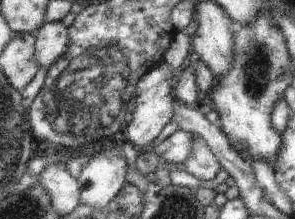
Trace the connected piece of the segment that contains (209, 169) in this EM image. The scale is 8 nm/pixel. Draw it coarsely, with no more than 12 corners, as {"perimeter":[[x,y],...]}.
{"perimeter":[[202,135],[195,136],[193,157],[185,170],[216,180],[221,160]]}

